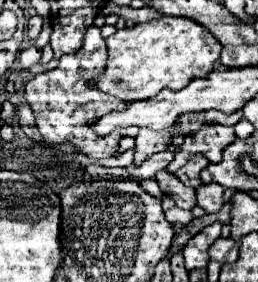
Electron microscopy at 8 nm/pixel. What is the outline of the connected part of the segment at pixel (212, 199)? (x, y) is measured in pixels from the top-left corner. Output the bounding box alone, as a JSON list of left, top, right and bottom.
[196,184,224,212]

